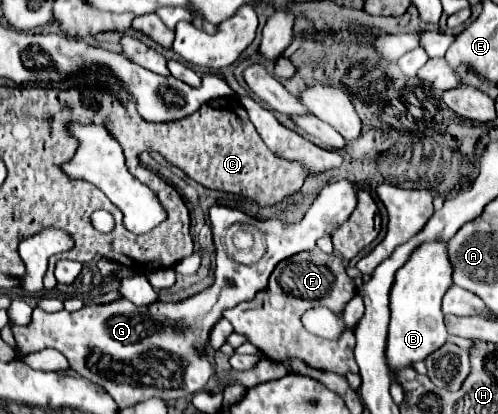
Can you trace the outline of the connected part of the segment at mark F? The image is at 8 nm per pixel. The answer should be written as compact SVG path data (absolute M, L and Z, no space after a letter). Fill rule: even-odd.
M320 249L304 251L300 255L290 257L288 261L280 261L270 275L268 287L264 291L258 291L256 299L226 309L222 317L226 317L232 323L234 331L244 335L270 361L284 363L288 359L300 359L308 367L332 371L338 375L358 373L354 361L356 339L352 331L346 331L338 341L328 341L310 335L308 331L304 331L304 327L300 327L300 317L308 307L326 305L338 313L344 309L352 295L354 281L348 277L342 259L338 259L336 255L326 255Z

